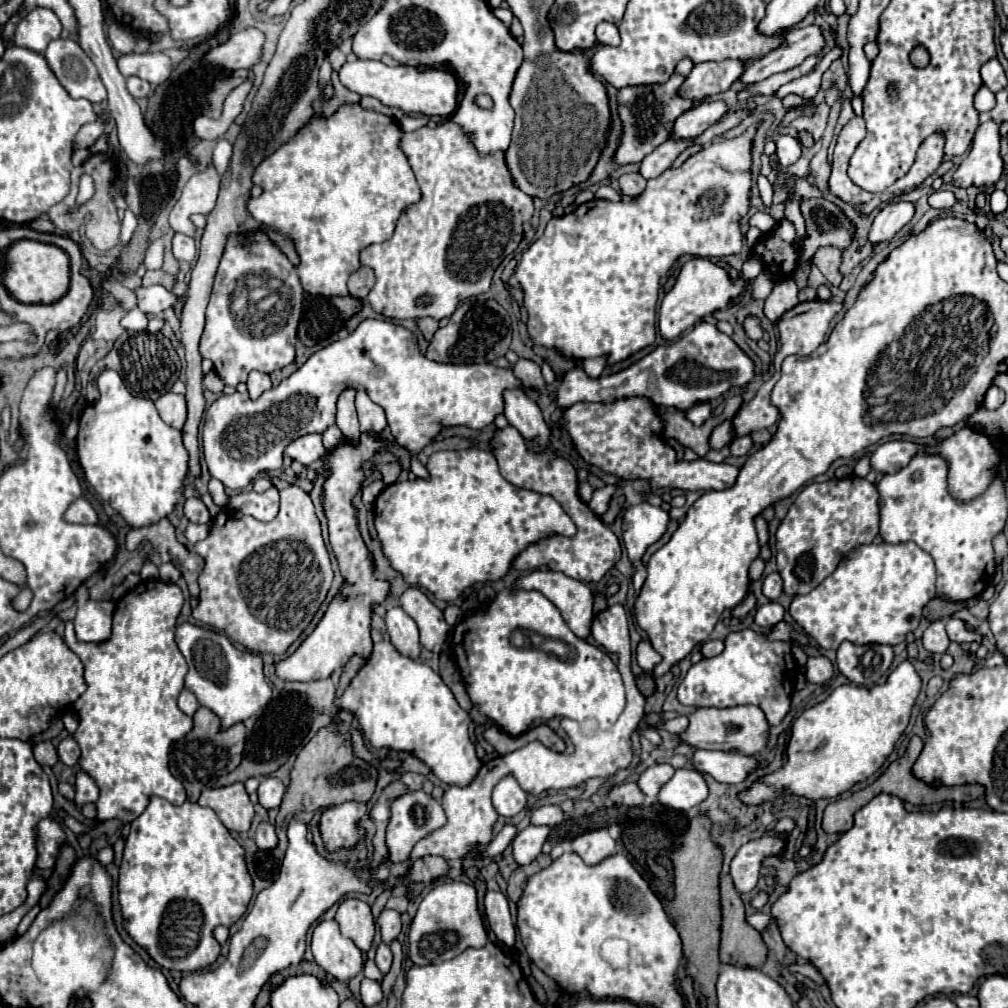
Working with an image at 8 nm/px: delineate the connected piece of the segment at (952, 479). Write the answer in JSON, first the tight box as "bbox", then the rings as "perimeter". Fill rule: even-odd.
{"bbox":[933,427,999,501],"perimeter":[[[969,427],[947,437],[943,443],[935,445],[933,451],[941,453],[949,463],[949,491],[957,501],[969,501],[977,497],[981,491],[985,491],[993,477],[993,465],[999,461],[999,453],[991,445],[989,437]]]}

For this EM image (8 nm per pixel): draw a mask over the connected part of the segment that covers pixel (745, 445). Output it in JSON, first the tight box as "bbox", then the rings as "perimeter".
{"bbox":[729,435,753,457],"perimeter":[[[745,435],[745,437],[741,437],[741,439],[735,439],[735,441],[731,441],[731,445],[729,445],[729,451],[731,451],[733,457],[743,457],[743,455],[747,455],[751,449],[753,449],[753,441],[751,441],[749,435]]]}

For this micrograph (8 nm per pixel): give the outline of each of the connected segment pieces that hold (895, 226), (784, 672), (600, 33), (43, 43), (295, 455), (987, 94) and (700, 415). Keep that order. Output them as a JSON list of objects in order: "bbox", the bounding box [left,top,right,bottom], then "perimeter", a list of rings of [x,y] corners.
[{"bbox":[869,203,915,243],"perimeter":[[[889,203],[887,207],[881,209],[881,213],[875,217],[871,229],[869,229],[869,241],[881,243],[881,241],[891,241],[895,233],[905,227],[915,213],[913,203]]]},{"bbox":[679,629,799,727],"perimeter":[[[745,629],[729,633],[725,639],[725,651],[713,659],[703,659],[687,671],[681,687],[679,701],[693,707],[737,707],[757,705],[765,711],[769,725],[775,727],[789,713],[795,675],[799,671],[793,655],[791,641],[771,641],[765,633]]]},{"bbox":[597,23,619,45],"perimeter":[[[599,23],[597,25],[597,41],[603,45],[619,45],[619,29],[615,23]]]},{"bbox":[13,7,61,53],"perimeter":[[[37,7],[37,11],[31,11],[15,31],[13,43],[17,47],[25,47],[37,53],[45,53],[47,45],[61,35],[61,21],[51,9]]]},{"bbox":[285,435,325,467],"perimeter":[[[303,435],[301,439],[295,439],[287,449],[285,455],[289,455],[293,461],[299,461],[301,465],[309,467],[311,463],[319,461],[325,455],[325,447],[321,441],[321,435]]]},{"bbox":[975,85,995,113],"perimeter":[[[983,85],[975,95],[975,109],[981,113],[981,111],[991,111],[993,107],[995,107],[995,95]]]},{"bbox":[687,403,711,425],"perimeter":[[[699,403],[697,407],[691,407],[691,409],[687,411],[687,419],[689,419],[693,425],[703,425],[709,417],[711,417],[711,405],[709,405],[709,403]]]}]

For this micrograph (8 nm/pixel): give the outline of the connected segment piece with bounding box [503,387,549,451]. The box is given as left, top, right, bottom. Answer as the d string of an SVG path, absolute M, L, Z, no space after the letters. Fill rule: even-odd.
M519 387L507 389L503 393L505 417L507 421L521 431L521 435L531 441L531 449L539 451L549 445L549 429L543 421L543 415L537 403Z

